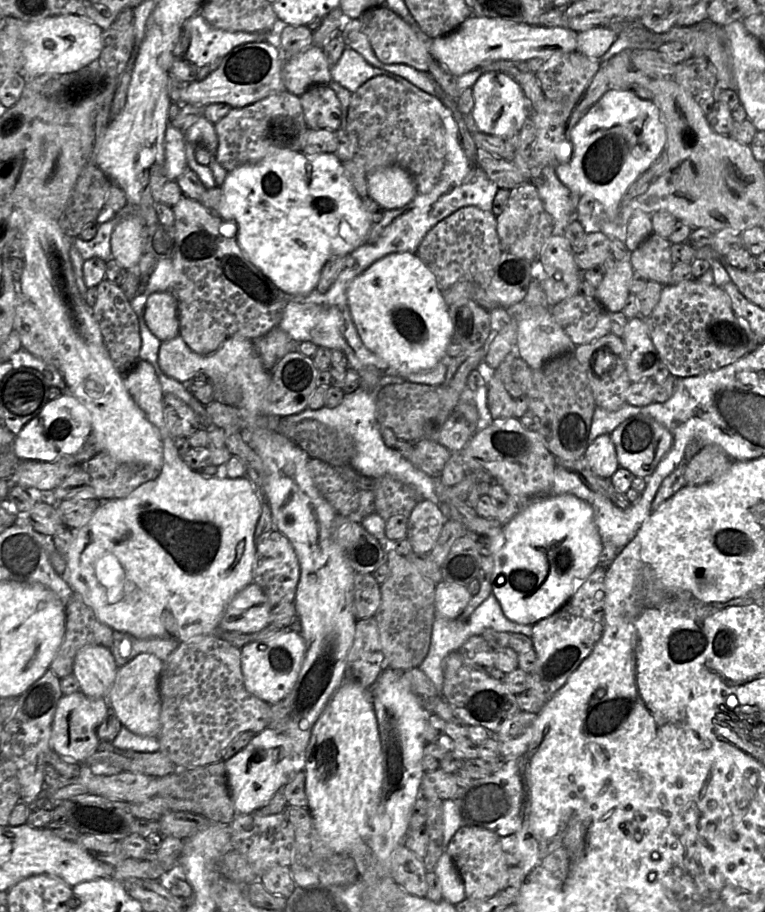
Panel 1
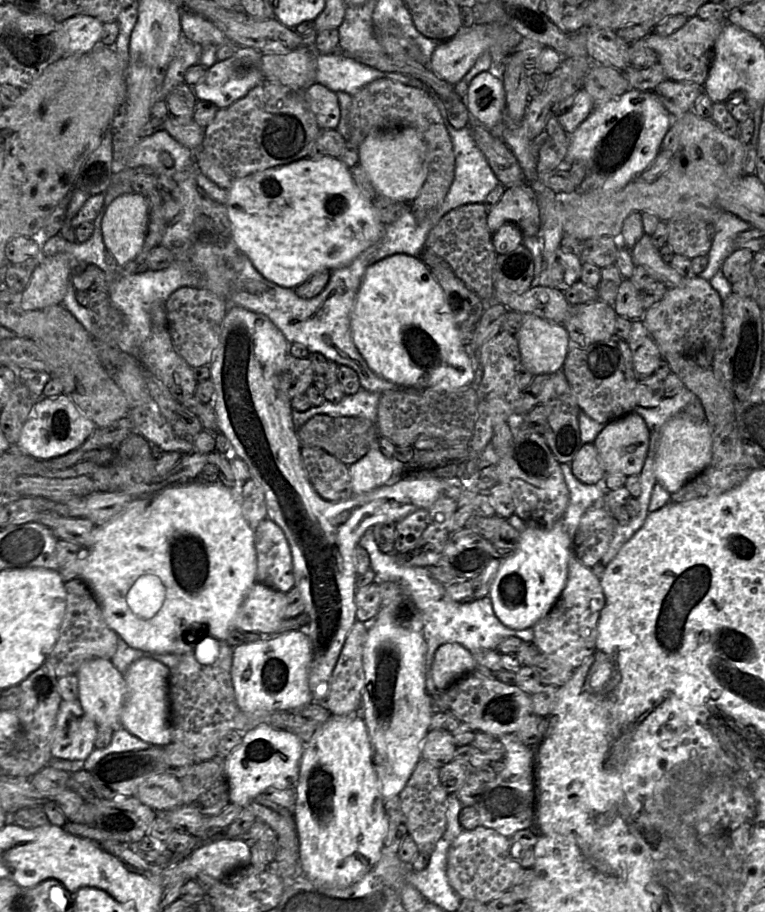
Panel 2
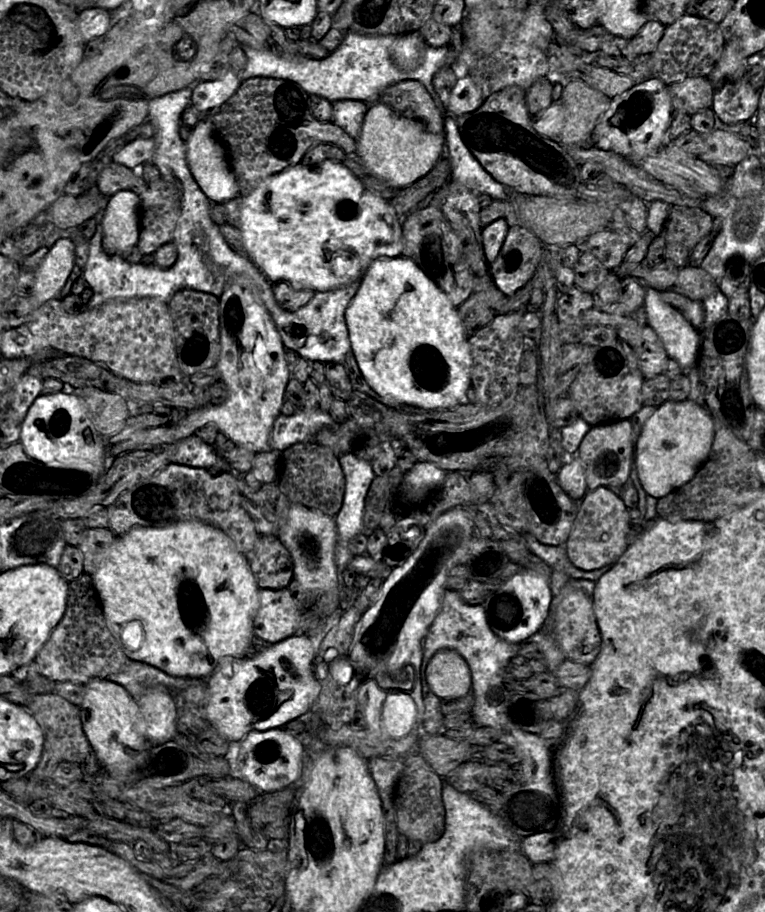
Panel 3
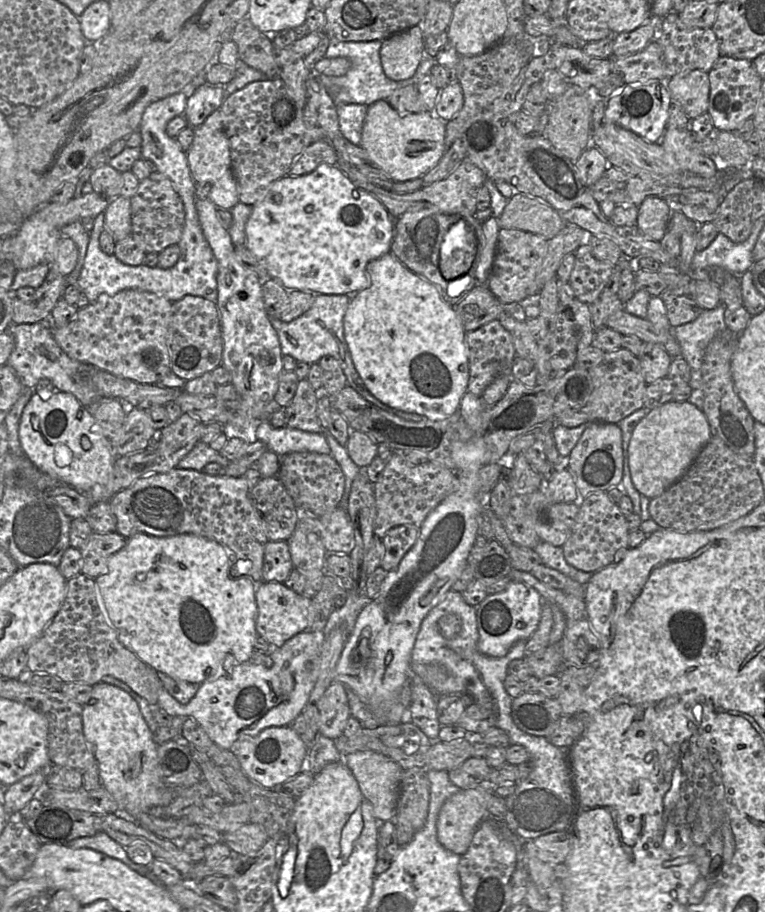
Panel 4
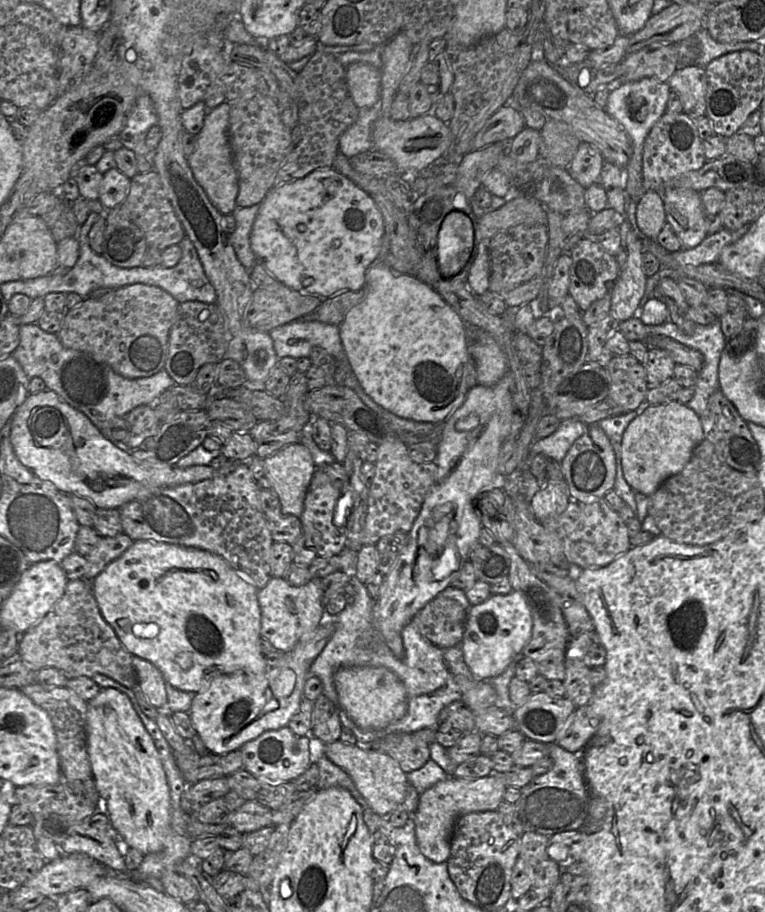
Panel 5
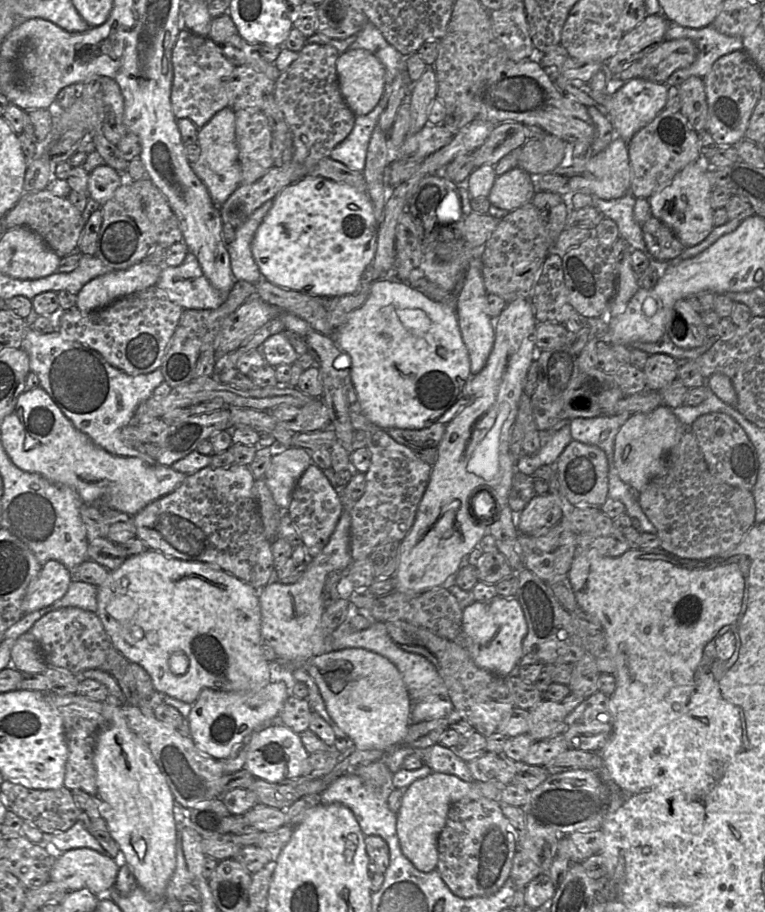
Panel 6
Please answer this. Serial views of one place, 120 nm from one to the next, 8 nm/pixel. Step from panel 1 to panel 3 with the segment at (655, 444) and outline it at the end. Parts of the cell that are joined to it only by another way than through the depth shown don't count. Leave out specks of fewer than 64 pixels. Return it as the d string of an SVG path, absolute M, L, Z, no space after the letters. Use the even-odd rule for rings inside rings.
M630 419L591 426L574 454L583 463L587 491L609 485L623 485L629 478L632 457L636 451Z

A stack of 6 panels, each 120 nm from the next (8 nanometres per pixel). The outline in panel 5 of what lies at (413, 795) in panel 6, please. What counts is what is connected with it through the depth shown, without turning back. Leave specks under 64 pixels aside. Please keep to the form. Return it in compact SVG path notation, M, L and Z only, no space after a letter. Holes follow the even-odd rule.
M495 774L479 779L448 777L419 796L416 811L411 815L420 852L434 863L446 862L450 856L451 838L456 820L472 812L494 811L504 800L504 782Z

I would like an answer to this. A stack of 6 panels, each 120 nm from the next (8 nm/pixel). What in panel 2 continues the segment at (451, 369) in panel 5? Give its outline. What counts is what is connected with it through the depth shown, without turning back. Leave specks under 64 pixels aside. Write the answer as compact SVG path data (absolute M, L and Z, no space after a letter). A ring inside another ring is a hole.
M393 254L369 266L351 312L353 342L370 369L406 387L454 392L471 387L471 358L459 337L459 326L445 302L440 284L419 258Z

